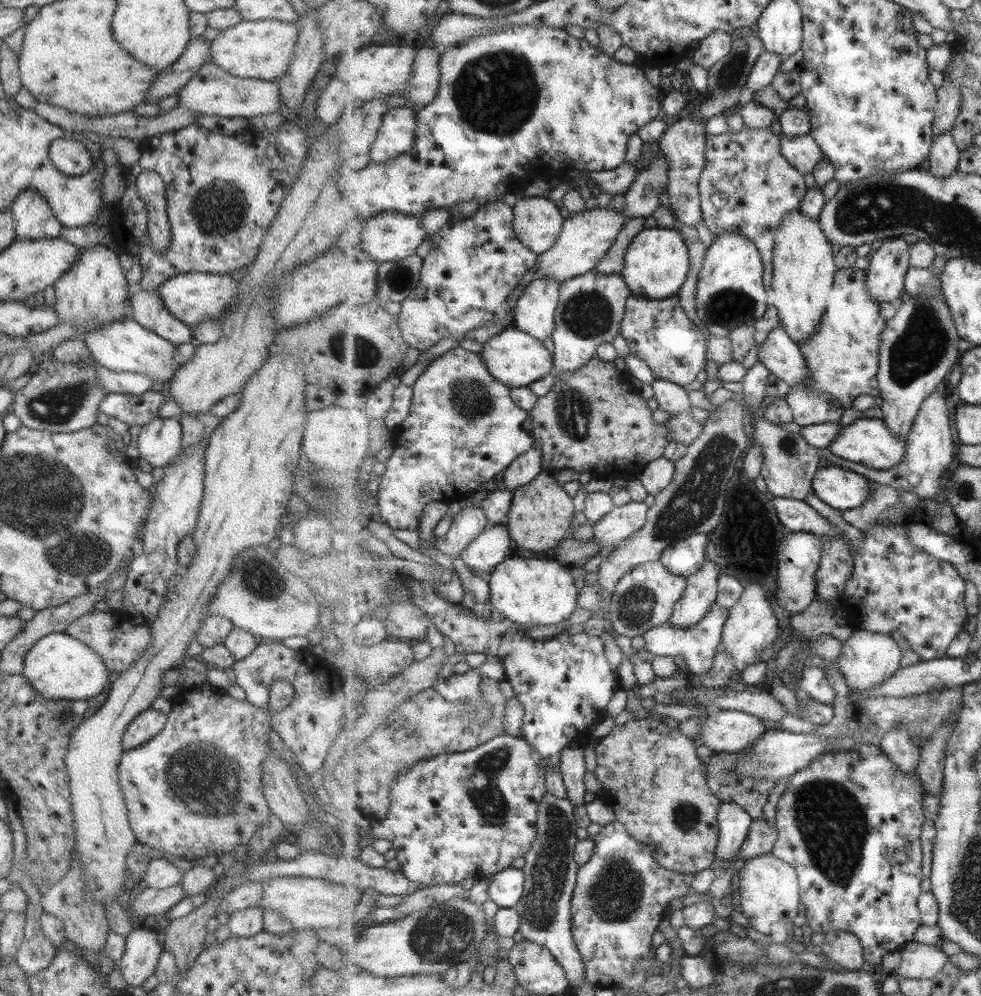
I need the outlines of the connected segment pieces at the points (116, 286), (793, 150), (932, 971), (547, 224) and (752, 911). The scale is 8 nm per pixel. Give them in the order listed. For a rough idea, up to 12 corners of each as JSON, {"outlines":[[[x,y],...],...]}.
{"outlines":[[[107,246],[83,249],[52,286],[59,325],[89,333],[129,317]],[[780,134],[781,153],[802,173],[811,174],[823,160],[811,134]],[[904,945],[894,974],[934,980],[948,962],[941,947]],[[547,197],[514,207],[521,242],[544,255],[563,232]],[[775,854],[741,865],[750,925],[769,935],[799,916],[796,868]]]}

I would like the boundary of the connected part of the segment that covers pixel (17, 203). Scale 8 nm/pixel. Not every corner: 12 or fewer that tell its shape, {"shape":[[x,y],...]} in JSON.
{"shape":[[30,189],[9,206],[16,238],[59,237],[61,224]]}

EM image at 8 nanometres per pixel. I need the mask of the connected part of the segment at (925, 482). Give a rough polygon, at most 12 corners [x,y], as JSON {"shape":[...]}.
{"shape":[[943,387],[921,406],[901,464],[838,466],[919,498],[941,499],[955,460]]}

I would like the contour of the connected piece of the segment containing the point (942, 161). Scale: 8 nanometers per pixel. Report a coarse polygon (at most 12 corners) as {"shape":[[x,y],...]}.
{"shape":[[952,132],[934,139],[926,166],[933,176],[958,172],[961,148]]}

